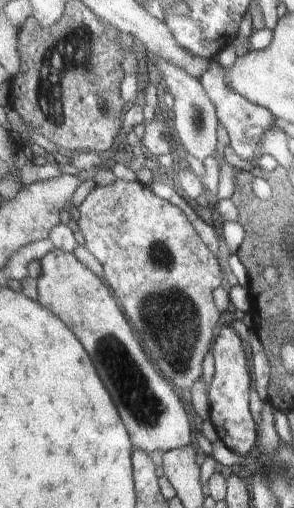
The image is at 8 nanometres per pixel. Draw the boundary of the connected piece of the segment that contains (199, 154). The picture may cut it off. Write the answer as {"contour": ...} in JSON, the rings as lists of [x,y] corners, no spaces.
{"contour":[[[154,57],[152,60],[159,66],[161,76],[167,81],[169,92],[172,92],[177,100],[174,105],[175,119],[171,123],[178,132],[184,152],[188,152],[202,161],[214,156],[218,150],[218,132],[220,132],[221,120],[217,106],[206,92],[202,81],[163,57]]]}

